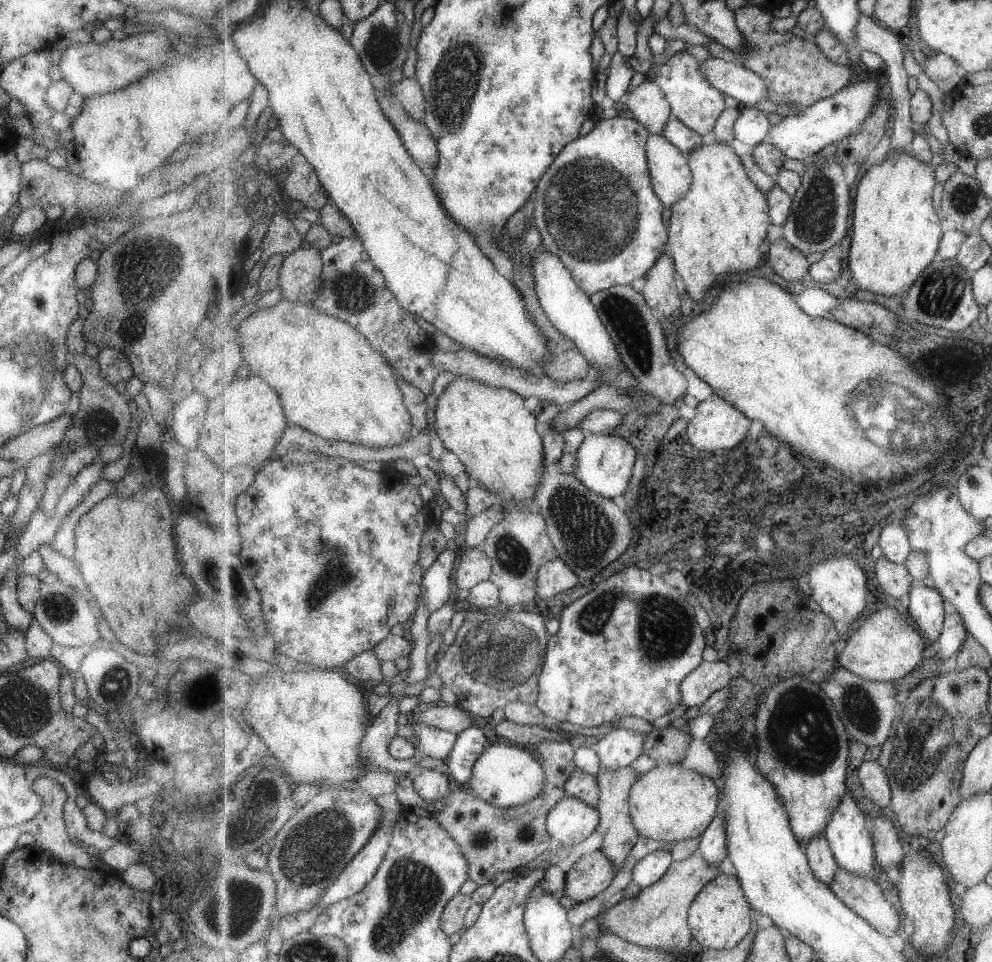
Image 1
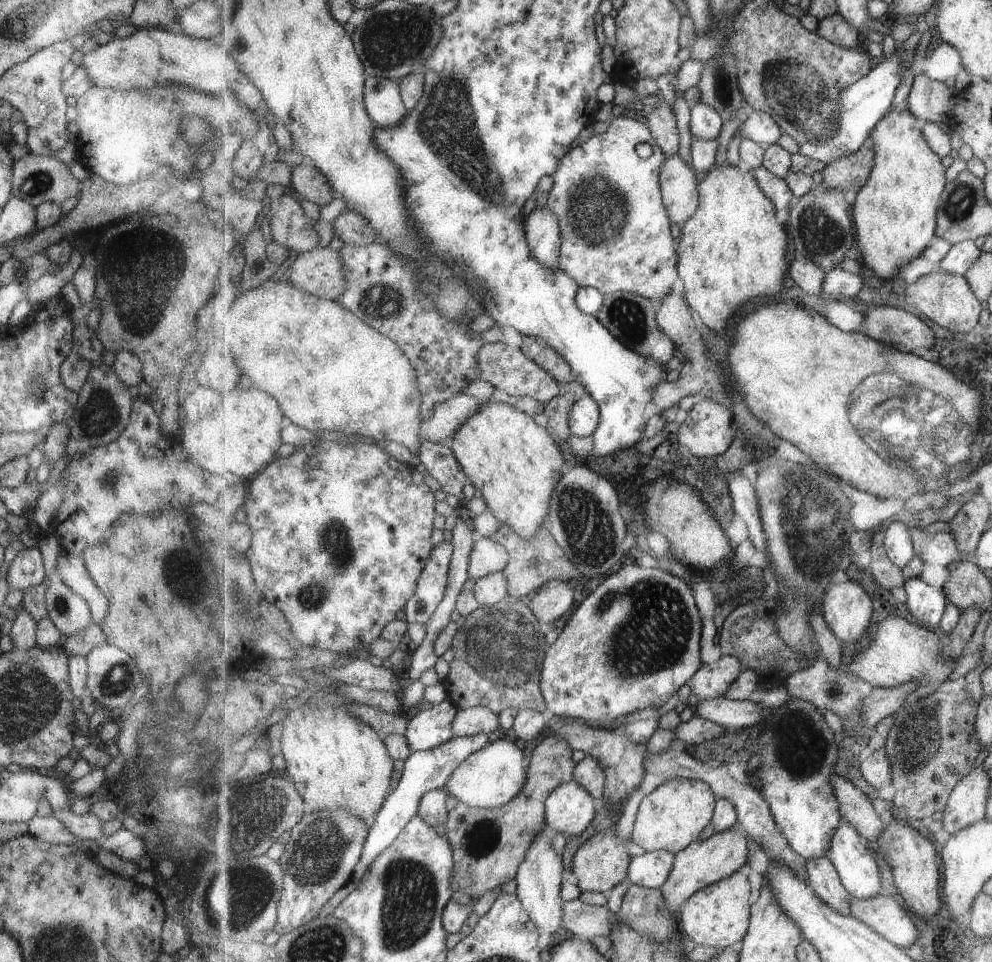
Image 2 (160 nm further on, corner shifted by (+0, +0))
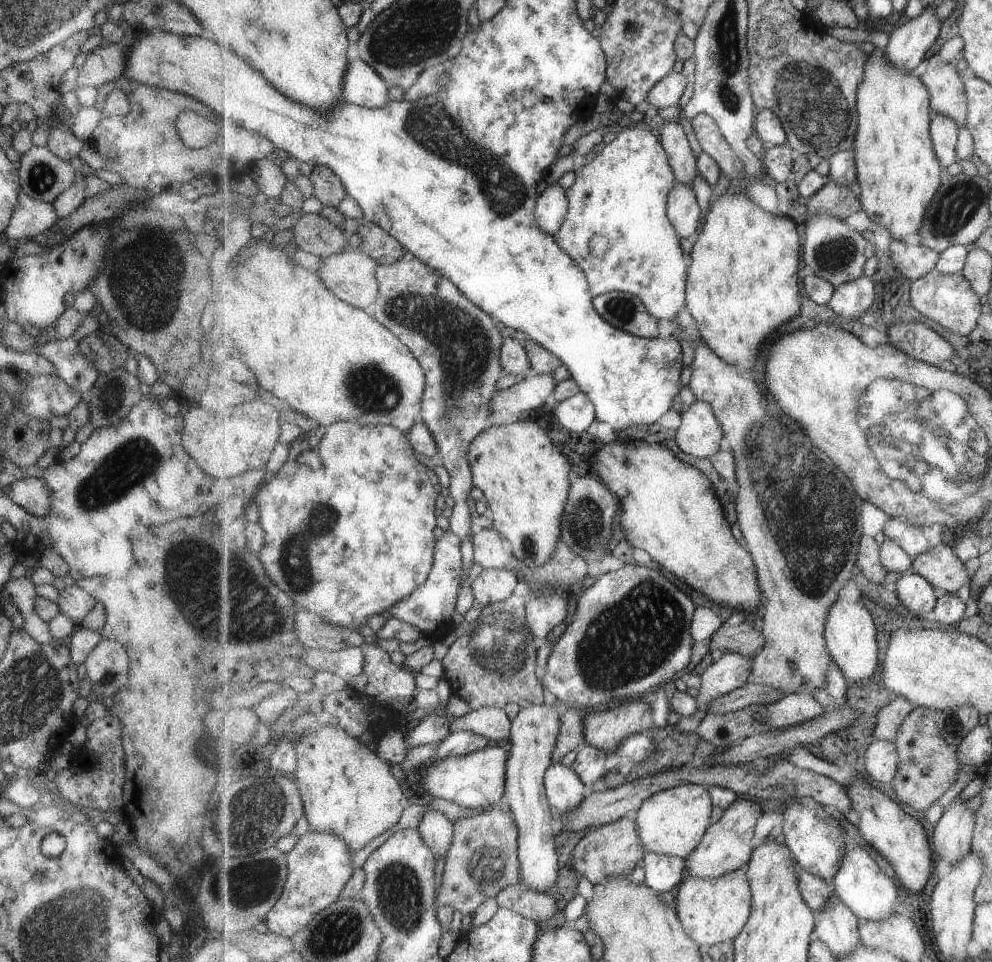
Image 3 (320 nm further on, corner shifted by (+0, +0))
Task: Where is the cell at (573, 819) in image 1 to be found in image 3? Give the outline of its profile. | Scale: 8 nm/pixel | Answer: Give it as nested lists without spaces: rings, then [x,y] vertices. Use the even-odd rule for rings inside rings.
[[[552,763],[545,773],[544,783],[550,804],[558,814],[564,815],[571,809],[580,807],[590,795],[576,770],[561,763]]]

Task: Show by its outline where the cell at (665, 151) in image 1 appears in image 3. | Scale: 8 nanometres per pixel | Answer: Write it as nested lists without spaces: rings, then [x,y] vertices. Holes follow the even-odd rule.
[[[677,183],[668,198],[668,217],[680,238],[689,238],[697,232],[701,220],[701,206],[690,186]]]

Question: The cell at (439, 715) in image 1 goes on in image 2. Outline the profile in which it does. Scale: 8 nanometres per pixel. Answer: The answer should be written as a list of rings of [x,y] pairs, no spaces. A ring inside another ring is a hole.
[[[489,707],[460,709],[456,714],[453,730],[457,737],[468,737],[481,733],[493,734],[501,728],[499,713]]]

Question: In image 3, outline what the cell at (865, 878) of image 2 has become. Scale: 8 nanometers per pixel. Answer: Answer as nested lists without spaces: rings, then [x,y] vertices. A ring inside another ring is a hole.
[[[849,843],[842,867],[836,874],[834,887],[838,898],[841,899],[859,918],[871,922],[886,921],[893,913],[903,910],[901,894],[893,877],[881,872],[879,864],[867,854],[867,850],[855,847]]]

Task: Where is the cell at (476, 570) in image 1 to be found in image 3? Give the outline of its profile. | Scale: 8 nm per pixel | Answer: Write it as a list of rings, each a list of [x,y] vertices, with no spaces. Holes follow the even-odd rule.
[[[496,528],[479,529],[473,539],[474,562],[483,569],[507,569],[513,554]]]

